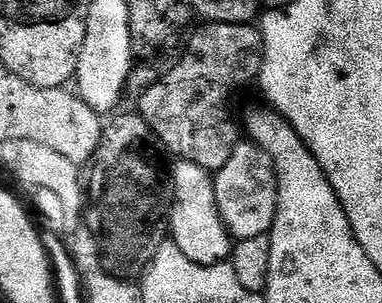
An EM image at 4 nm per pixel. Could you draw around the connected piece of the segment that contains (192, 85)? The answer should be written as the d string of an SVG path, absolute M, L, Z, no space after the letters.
M213 21L200 24L200 29L187 41L187 54L164 75L160 81L152 80L142 90L137 112L149 123L152 131L159 136L168 154L184 157L184 162L196 165L214 175L229 163L229 155L241 140L241 125L235 122L235 113L231 110L231 101L238 89L246 85L255 85L259 72L263 70L263 31L258 24L242 25L241 23L221 23Z

